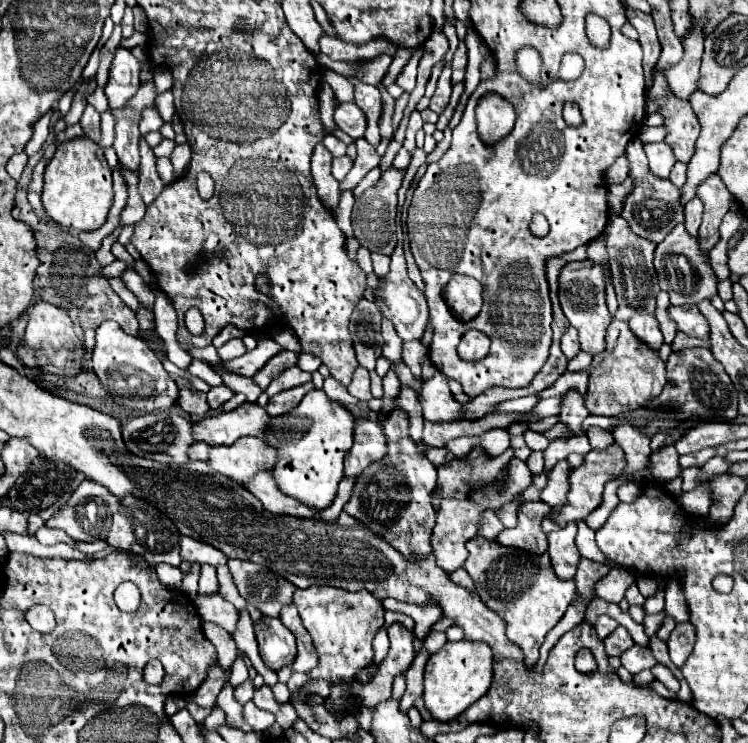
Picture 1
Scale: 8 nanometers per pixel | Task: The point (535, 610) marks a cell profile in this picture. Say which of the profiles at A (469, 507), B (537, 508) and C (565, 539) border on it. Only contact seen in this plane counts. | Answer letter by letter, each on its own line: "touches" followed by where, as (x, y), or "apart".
A: touches (467, 549)
B: touches (519, 548)
C: touches (553, 569)

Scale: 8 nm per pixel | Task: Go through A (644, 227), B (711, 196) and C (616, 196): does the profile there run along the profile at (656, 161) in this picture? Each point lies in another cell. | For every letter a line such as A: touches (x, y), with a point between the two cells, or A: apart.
A: touches (649, 165)
B: apart
C: apart

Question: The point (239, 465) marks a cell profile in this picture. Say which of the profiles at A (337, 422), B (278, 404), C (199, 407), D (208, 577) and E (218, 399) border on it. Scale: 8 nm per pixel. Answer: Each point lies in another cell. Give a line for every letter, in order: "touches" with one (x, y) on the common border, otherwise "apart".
A: touches (274, 450)
B: apart
C: apart
D: apart
E: apart

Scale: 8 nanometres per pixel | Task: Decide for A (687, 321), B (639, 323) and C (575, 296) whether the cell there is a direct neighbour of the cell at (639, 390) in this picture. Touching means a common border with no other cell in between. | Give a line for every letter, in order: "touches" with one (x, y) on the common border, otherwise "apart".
A: apart
B: touches (639, 338)
C: touches (604, 339)

